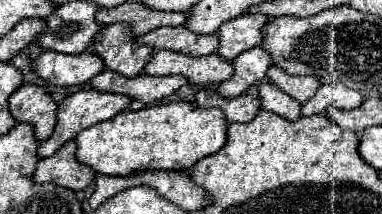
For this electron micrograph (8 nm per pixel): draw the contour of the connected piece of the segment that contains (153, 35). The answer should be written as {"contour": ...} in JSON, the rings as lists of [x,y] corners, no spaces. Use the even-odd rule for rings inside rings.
{"contour":[[[178,25],[178,27],[160,27],[156,31],[150,31],[146,35],[140,37],[140,45],[148,43],[150,47],[158,49],[172,49],[172,51],[182,51],[188,55],[210,55],[218,51],[218,35],[196,35],[192,31],[188,31],[186,25]]]}

